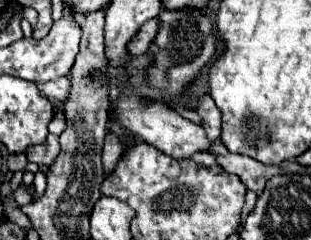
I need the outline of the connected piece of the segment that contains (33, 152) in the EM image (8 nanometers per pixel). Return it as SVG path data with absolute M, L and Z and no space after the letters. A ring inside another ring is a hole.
M48 135L48 139L40 145L32 145L28 151L26 151L26 157L28 161L32 163L38 163L38 165L52 165L56 161L60 153L60 143L58 143L58 135Z

